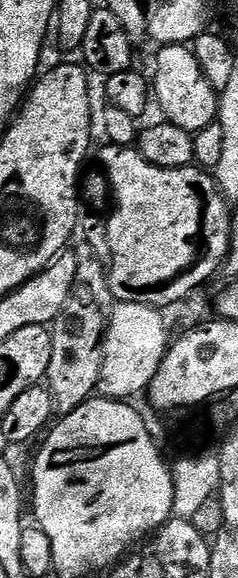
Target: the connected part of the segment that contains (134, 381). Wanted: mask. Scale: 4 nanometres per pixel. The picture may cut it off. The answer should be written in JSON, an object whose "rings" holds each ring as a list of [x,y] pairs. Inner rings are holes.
{"rings":[[[116,302],[108,331],[104,337],[104,355],[100,373],[99,393],[113,400],[132,400],[135,394],[143,395],[148,389],[158,364],[162,364],[164,353],[170,345],[168,326],[159,309],[137,302]]]}

